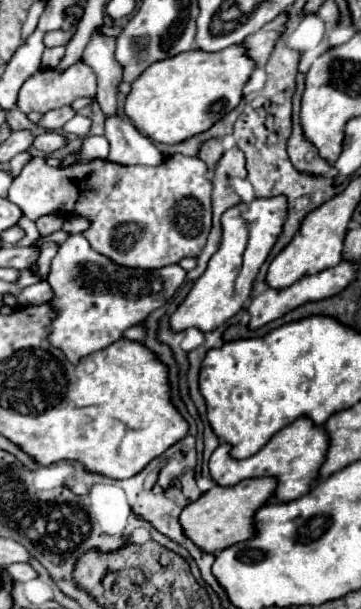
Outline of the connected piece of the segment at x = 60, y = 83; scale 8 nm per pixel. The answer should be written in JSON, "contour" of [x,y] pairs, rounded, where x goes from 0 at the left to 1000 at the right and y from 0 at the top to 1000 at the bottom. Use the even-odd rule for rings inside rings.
{"contour":[[[219,102],[219,105],[202,105],[197,112],[186,112],[180,118],[163,118],[163,115],[130,115],[130,118],[102,118],[91,122],[53,148],[53,161],[47,161],[47,181],[58,181],[64,187],[80,187],[80,184],[108,184],[108,187],[125,187],[136,181],[152,181],[152,177],[175,177],[175,174],[191,174],[202,164],[213,161],[263,161],[269,154],[269,131],[263,131],[263,118]]]}

